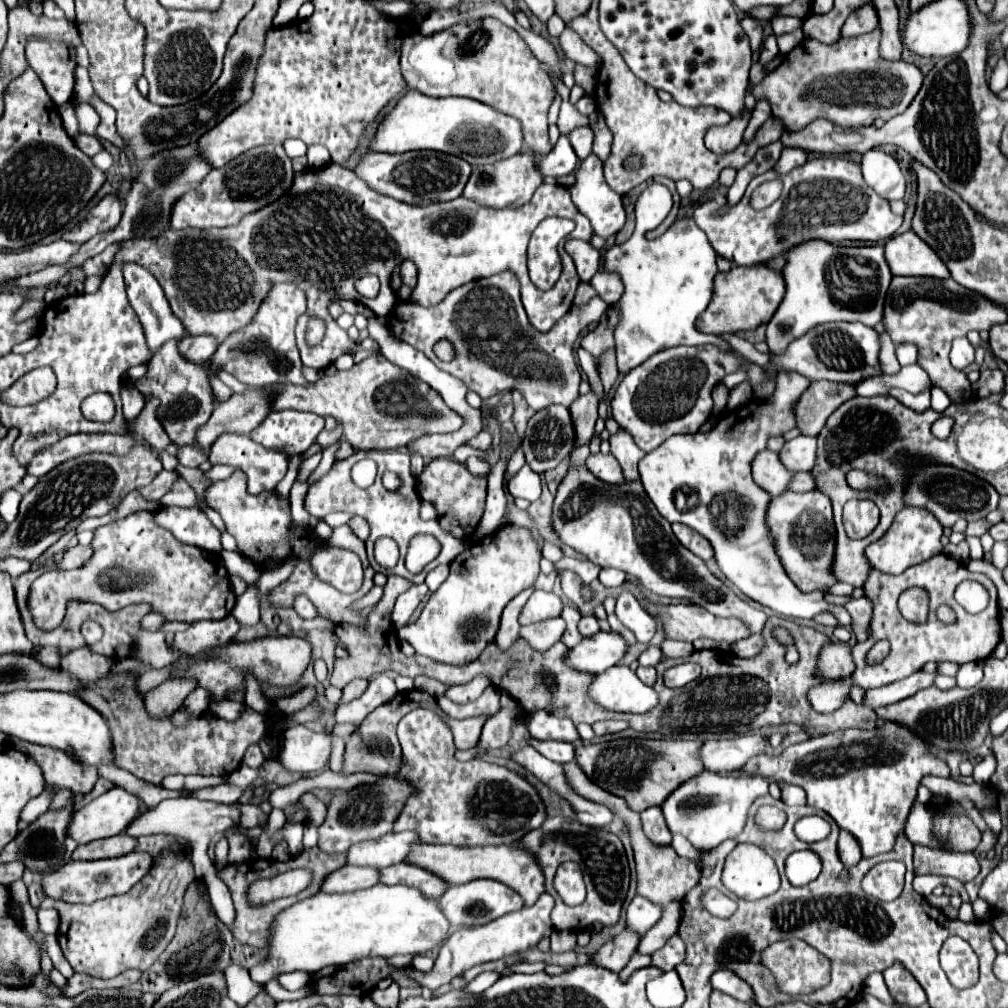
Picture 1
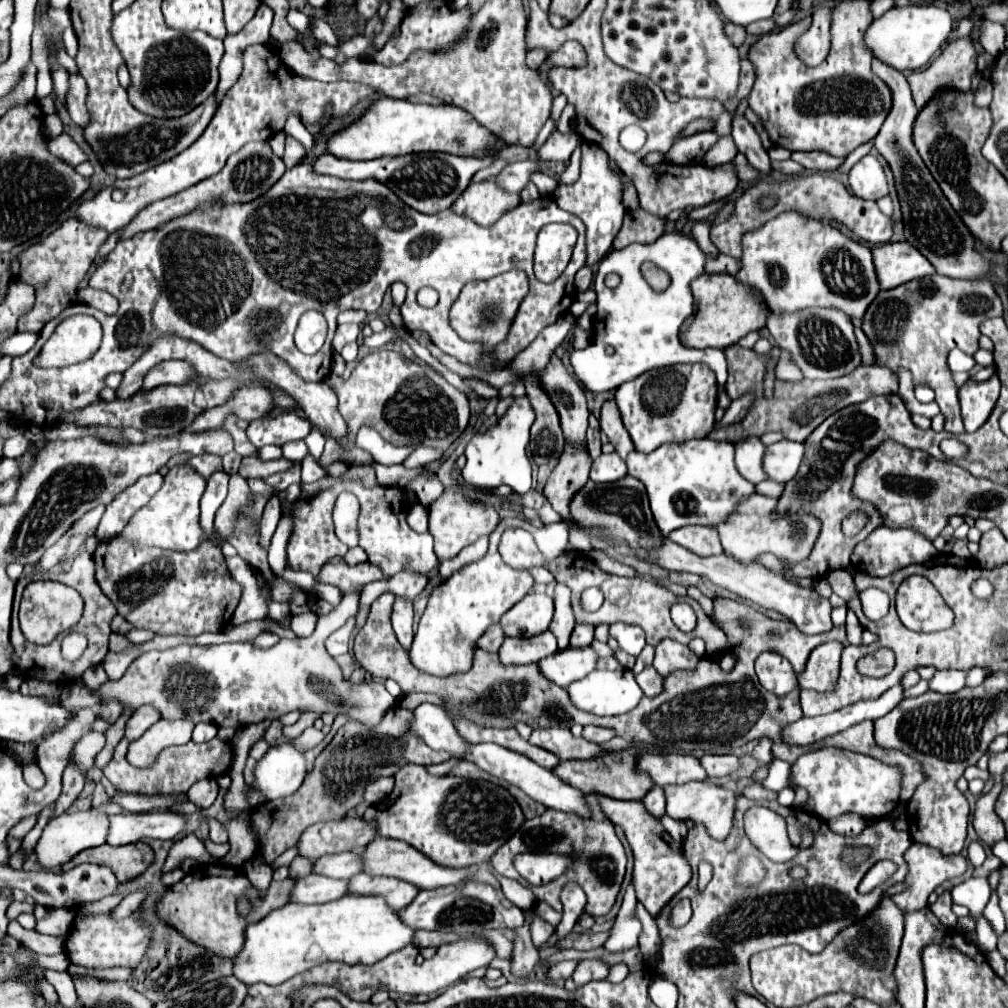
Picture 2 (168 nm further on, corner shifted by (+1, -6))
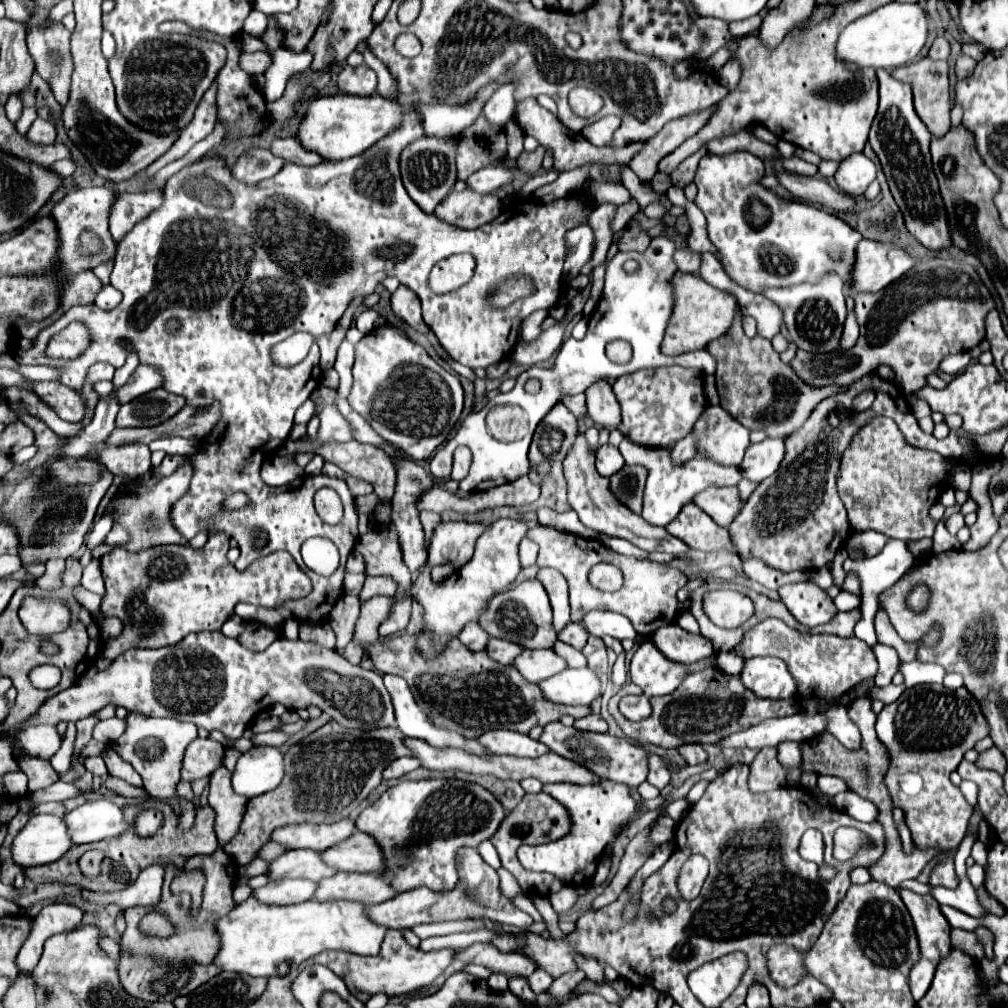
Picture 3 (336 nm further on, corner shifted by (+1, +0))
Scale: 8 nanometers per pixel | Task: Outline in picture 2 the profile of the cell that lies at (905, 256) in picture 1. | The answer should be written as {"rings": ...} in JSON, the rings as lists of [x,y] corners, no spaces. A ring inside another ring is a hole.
{"rings":[[[888,242],[884,246],[876,246],[872,248],[872,256],[882,290],[936,274],[934,266],[908,242]]]}

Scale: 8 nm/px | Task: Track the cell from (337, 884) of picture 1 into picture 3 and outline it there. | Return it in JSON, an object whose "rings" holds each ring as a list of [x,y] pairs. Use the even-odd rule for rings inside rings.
{"rings":[[[274,880],[268,882],[262,888],[252,890],[252,898],[256,898],[260,904],[298,904],[312,898],[312,892],[316,888],[316,882],[312,880]]]}

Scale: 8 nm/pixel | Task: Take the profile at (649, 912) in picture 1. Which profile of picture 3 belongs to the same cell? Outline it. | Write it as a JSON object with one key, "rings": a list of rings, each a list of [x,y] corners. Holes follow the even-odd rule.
{"rings":[[[534,970],[534,974],[528,976],[528,986],[532,988],[534,994],[542,994],[548,990],[548,986],[552,984],[552,976],[546,976],[546,972],[540,972],[540,970]]]}

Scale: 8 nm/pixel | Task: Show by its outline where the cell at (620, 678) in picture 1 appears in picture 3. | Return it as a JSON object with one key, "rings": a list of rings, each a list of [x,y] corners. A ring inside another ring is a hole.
{"rings":[[[566,668],[548,680],[538,682],[538,688],[550,702],[588,706],[600,692],[600,680],[590,668]]]}

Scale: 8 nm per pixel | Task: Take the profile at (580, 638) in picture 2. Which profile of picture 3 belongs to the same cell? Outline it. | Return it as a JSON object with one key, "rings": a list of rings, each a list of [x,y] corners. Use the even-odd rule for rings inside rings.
{"rings":[[[570,622],[566,628],[562,628],[562,632],[558,634],[558,640],[574,646],[576,650],[582,650],[586,640],[588,640],[588,632],[584,632],[582,624],[578,622]]]}

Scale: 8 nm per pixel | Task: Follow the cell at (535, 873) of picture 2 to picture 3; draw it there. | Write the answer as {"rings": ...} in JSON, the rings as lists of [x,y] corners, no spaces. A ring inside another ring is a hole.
{"rings":[[[600,780],[596,784],[544,784],[544,792],[556,798],[568,810],[572,822],[570,832],[568,836],[550,844],[520,846],[518,860],[526,870],[552,872],[564,884],[576,884],[576,888],[586,886],[592,880],[598,862],[602,860],[606,844],[636,810],[636,802],[630,796],[630,788],[626,784],[616,784],[612,780]]]}

